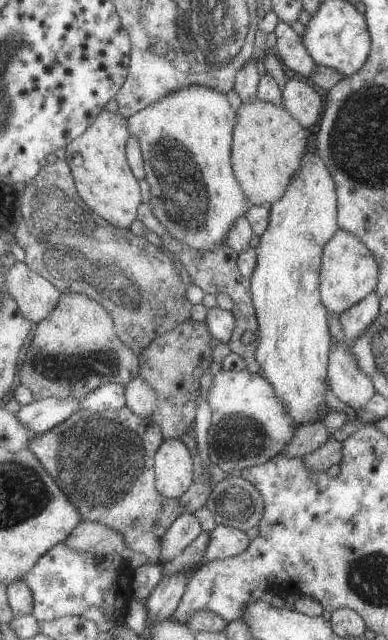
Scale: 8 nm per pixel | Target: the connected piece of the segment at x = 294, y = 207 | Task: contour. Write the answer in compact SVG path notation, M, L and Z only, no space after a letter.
M305 150L301 156L300 168L293 174L285 193L269 205L267 229L259 236L255 249L257 254L253 276L250 276L250 298L252 298L259 334L256 336L255 358L261 374L275 390L277 397L285 404L287 413L299 426L304 421L320 418L319 410L325 405L324 390L327 379L327 356L331 349L328 333L328 311L322 304L319 293L319 274L323 246L338 230L337 200L335 182L324 161L316 151Z

